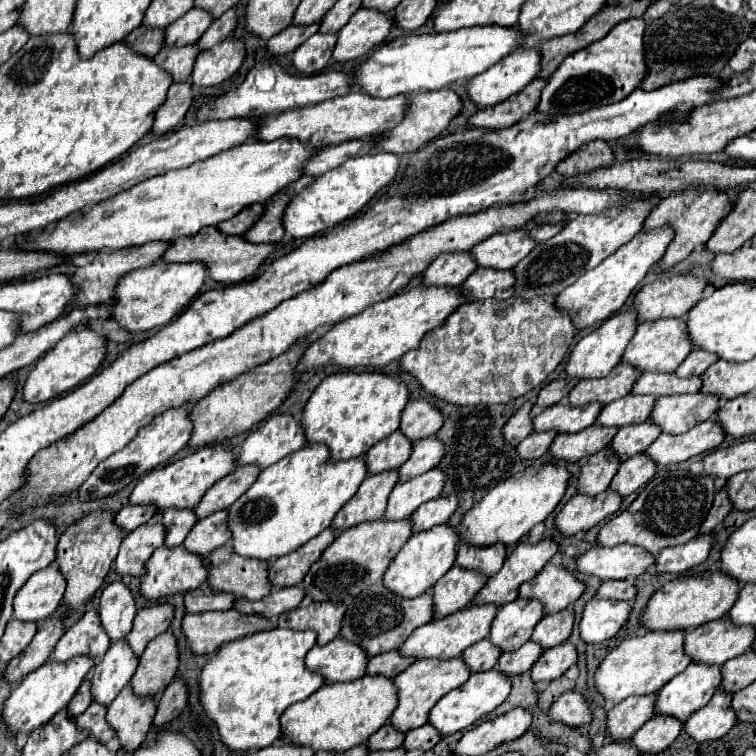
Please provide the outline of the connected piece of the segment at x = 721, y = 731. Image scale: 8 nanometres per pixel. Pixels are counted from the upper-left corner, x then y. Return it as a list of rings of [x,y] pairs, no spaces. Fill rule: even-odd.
[[[717,691],[713,699],[701,707],[695,715],[685,721],[683,731],[695,741],[713,741],[729,733],[737,723],[737,715],[731,707],[733,695],[727,691]]]

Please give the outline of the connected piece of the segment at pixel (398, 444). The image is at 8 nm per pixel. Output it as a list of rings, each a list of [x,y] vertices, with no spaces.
[[[401,431],[387,435],[387,439],[375,443],[367,451],[367,467],[371,473],[381,473],[387,469],[401,467],[413,451],[413,441],[409,441]]]

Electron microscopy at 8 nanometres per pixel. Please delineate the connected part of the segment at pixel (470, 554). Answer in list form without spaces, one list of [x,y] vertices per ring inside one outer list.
[[[467,541],[459,543],[459,553],[457,553],[457,565],[463,565],[465,569],[475,569],[485,575],[495,575],[505,561],[505,545],[495,543],[487,547],[477,547]]]

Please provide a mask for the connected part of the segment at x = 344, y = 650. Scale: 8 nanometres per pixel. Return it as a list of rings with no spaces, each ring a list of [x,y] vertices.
[[[335,637],[327,645],[315,645],[307,653],[307,667],[321,673],[327,683],[355,681],[367,673],[367,663],[367,653],[359,645],[343,641],[343,637]]]

